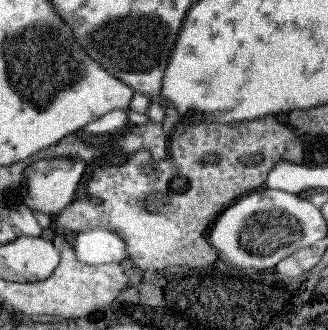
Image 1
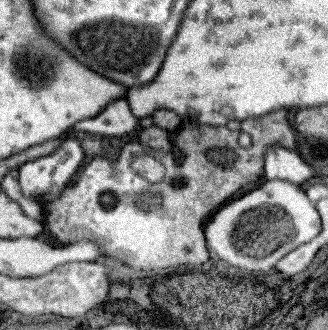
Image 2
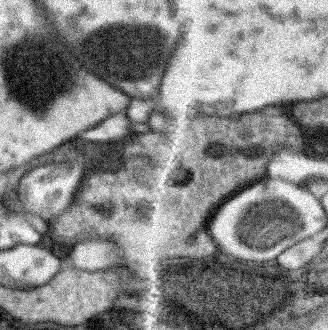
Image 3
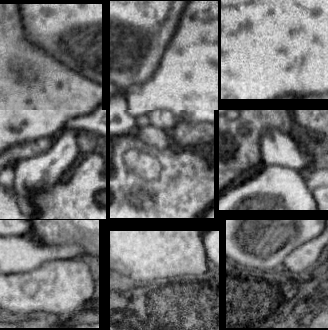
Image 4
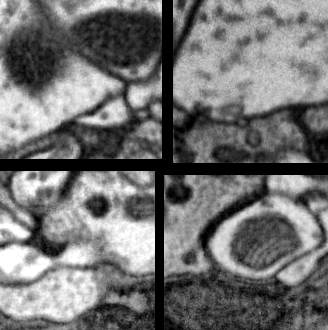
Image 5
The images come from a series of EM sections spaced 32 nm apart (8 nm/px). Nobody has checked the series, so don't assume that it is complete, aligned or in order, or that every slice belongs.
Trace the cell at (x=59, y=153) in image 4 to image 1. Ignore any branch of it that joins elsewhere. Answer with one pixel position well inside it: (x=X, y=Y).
(x=50, y=185)

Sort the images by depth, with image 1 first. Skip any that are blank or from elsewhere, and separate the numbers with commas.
1, 3, 5, 2, 4

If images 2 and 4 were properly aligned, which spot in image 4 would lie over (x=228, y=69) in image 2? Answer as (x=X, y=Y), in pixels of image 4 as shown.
(x=230, y=57)

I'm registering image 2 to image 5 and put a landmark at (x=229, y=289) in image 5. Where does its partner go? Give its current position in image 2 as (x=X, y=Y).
(x=229, y=279)

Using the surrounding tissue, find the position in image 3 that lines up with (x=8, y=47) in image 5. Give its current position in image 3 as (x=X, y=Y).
(x=10, y=61)

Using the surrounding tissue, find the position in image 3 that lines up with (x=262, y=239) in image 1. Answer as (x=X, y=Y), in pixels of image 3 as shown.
(x=263, y=231)

